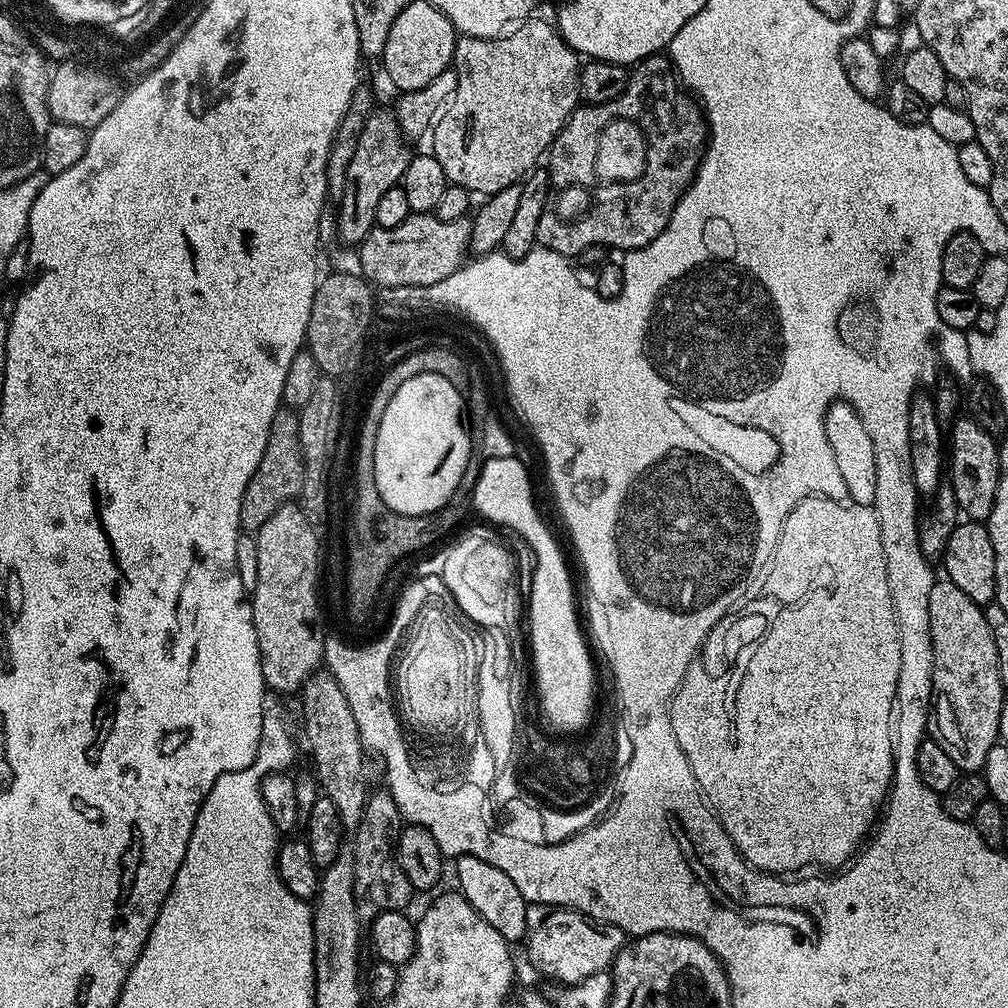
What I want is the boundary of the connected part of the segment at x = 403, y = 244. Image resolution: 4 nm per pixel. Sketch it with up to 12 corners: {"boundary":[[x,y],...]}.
{"boundary":[[409,214],[358,245],[380,290],[442,282],[465,263],[471,219]]}

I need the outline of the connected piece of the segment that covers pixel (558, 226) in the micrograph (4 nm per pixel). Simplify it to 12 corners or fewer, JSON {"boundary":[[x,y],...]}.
{"boundary":[[648,62],[546,153],[536,242],[645,248],[706,121]]}

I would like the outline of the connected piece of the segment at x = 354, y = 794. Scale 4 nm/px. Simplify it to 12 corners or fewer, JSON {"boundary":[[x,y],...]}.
{"boundary":[[335,678],[302,685],[304,732],[323,791],[359,825],[366,747]]}

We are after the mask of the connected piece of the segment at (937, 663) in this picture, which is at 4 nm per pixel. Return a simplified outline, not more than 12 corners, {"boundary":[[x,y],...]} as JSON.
{"boundary":[[930,590],[942,750],[979,773],[1000,740],[1006,686],[984,608]]}

